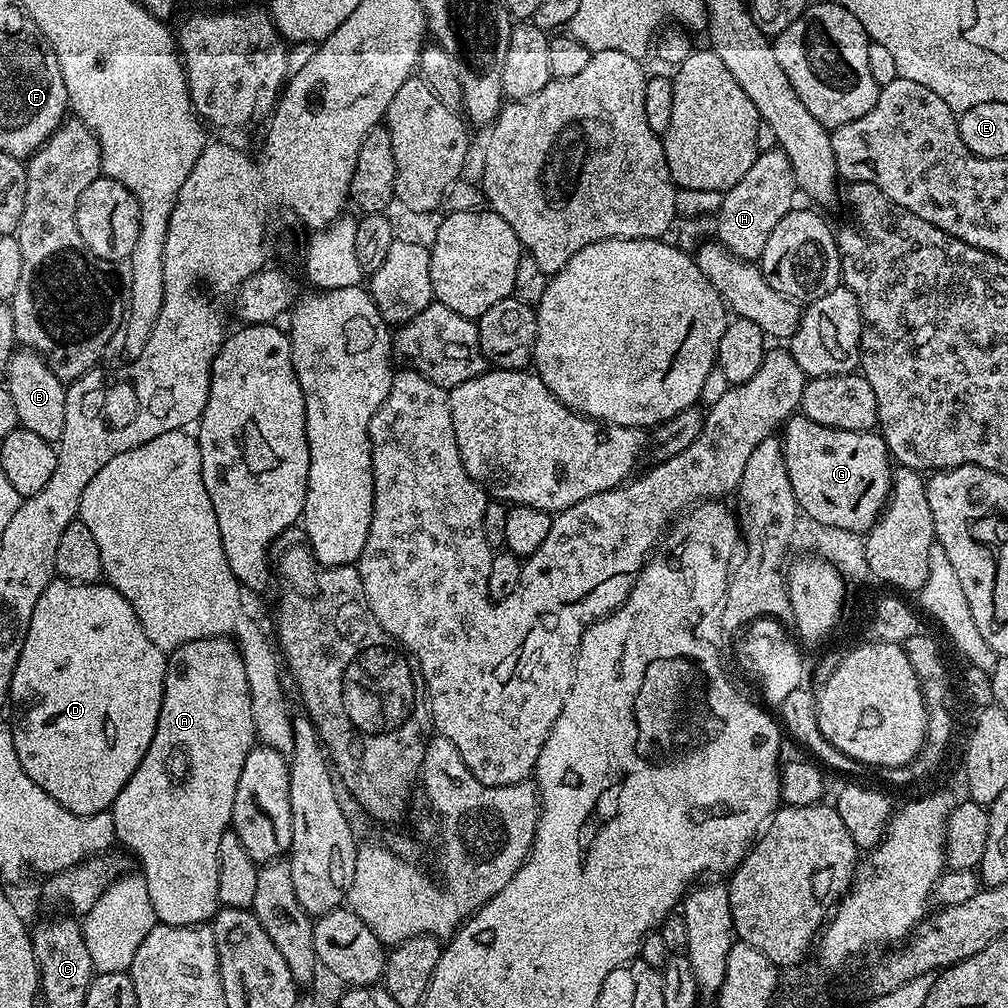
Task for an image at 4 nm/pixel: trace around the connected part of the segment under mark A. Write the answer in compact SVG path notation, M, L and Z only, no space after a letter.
M211 636L205 640L191 640L180 648L174 649L167 657L168 669L164 675L164 693L162 694L162 710L158 714L158 726L154 730L154 738L150 742L150 750L138 762L138 770L130 774L130 782L122 786L118 798L114 798L110 809L114 818L116 840L124 843L134 855L140 859L139 871L146 882L146 890L150 890L150 906L154 906L157 921L170 926L190 926L191 924L207 925L215 917L221 907L218 898L218 846L222 842L222 834L229 831L234 810L234 793L238 790L238 777L242 775L242 766L246 762L246 754L257 743L250 702L250 686L246 682L246 666L240 656L235 640L223 636Z

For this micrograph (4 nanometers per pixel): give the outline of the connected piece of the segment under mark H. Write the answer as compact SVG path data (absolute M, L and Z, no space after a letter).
M779 150L759 153L754 166L724 193L722 206L714 215L715 239L739 260L759 261L762 250L766 250L766 238L770 238L774 226L782 222L784 215L792 211L795 196L798 196L798 189L790 158Z

